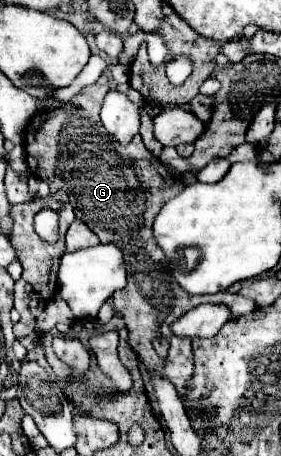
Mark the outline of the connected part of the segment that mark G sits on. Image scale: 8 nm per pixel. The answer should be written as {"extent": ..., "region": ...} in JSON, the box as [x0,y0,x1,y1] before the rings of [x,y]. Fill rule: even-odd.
{"extent":[25,75,257,403],"region":[[[101,75],[97,83],[81,91],[83,107],[73,107],[73,103],[67,103],[71,107],[55,109],[51,115],[35,123],[33,133],[27,133],[25,145],[31,165],[33,157],[37,163],[31,173],[41,177],[49,185],[51,195],[55,195],[55,191],[65,191],[69,195],[69,203],[75,207],[75,217],[81,219],[99,237],[101,243],[117,243],[125,251],[129,283],[125,289],[113,293],[113,303],[115,309],[123,315],[129,329],[127,345],[137,353],[139,361],[149,373],[159,371],[163,379],[171,381],[181,401],[185,403],[187,387],[193,375],[193,353],[189,339],[171,335],[171,323],[175,323],[179,315],[185,315],[201,303],[225,303],[233,309],[233,317],[247,315],[255,311],[257,305],[251,299],[231,291],[219,291],[219,295],[213,297],[191,299],[191,295],[187,295],[179,287],[179,283],[171,279],[169,269],[165,269],[163,265],[163,249],[153,237],[153,221],[163,203],[173,199],[185,185],[177,183],[161,165],[161,161],[157,161],[145,149],[141,135],[135,135],[127,145],[111,141],[111,135],[107,135],[99,119],[101,103],[107,91],[109,81],[105,75]],[[83,139],[87,139],[87,143]],[[111,159],[117,161],[115,167],[111,167]],[[157,335],[171,341],[167,359],[161,359],[151,345]]]}

